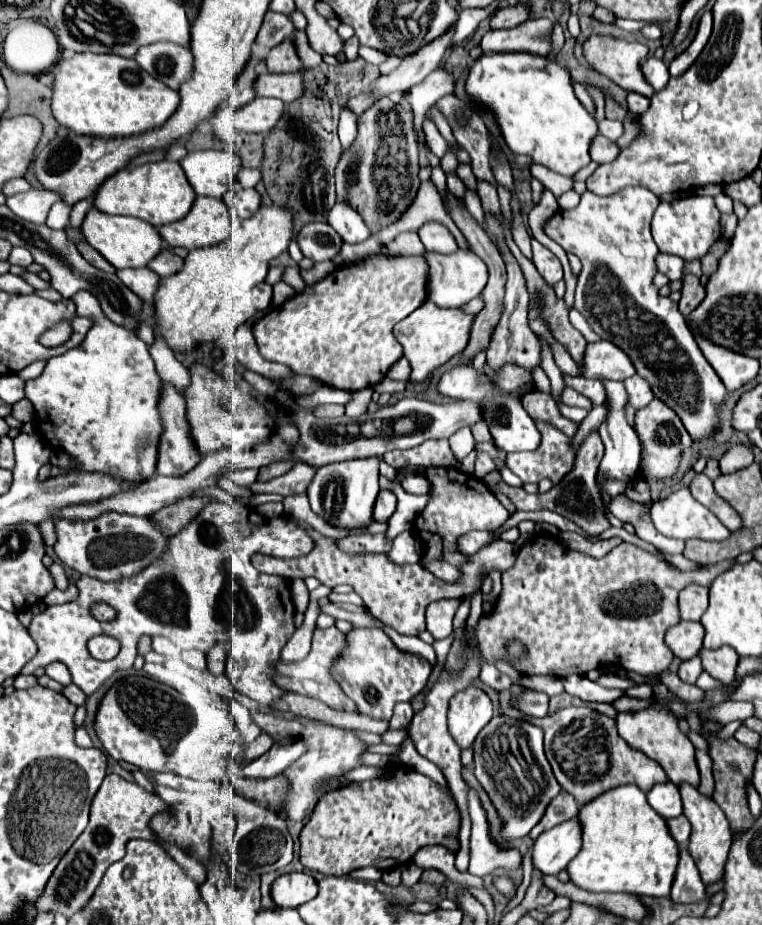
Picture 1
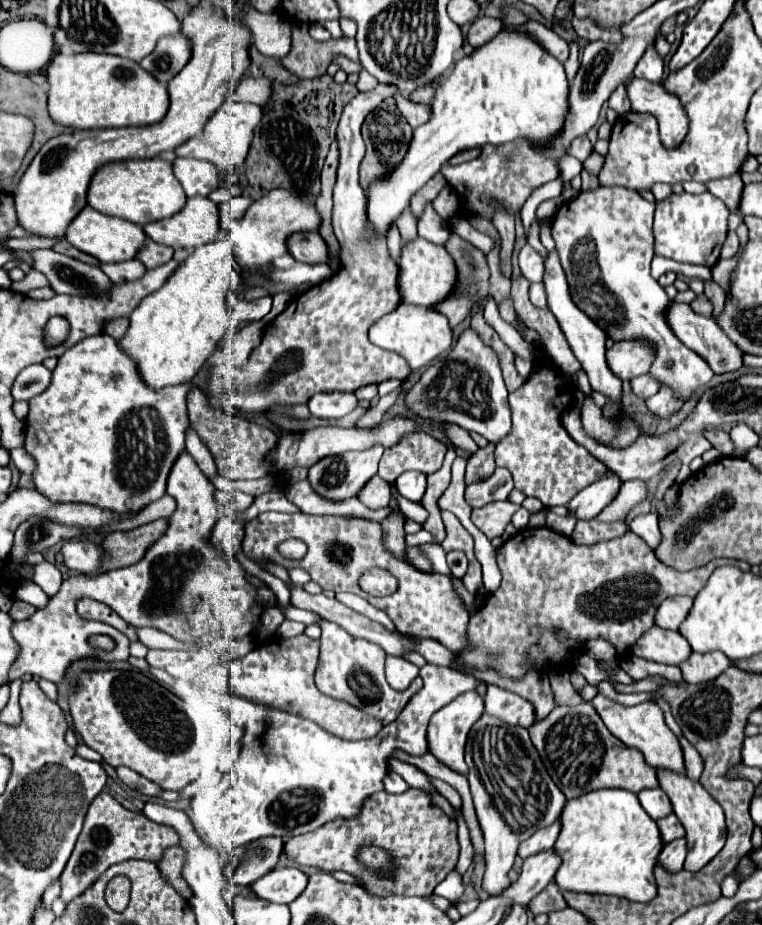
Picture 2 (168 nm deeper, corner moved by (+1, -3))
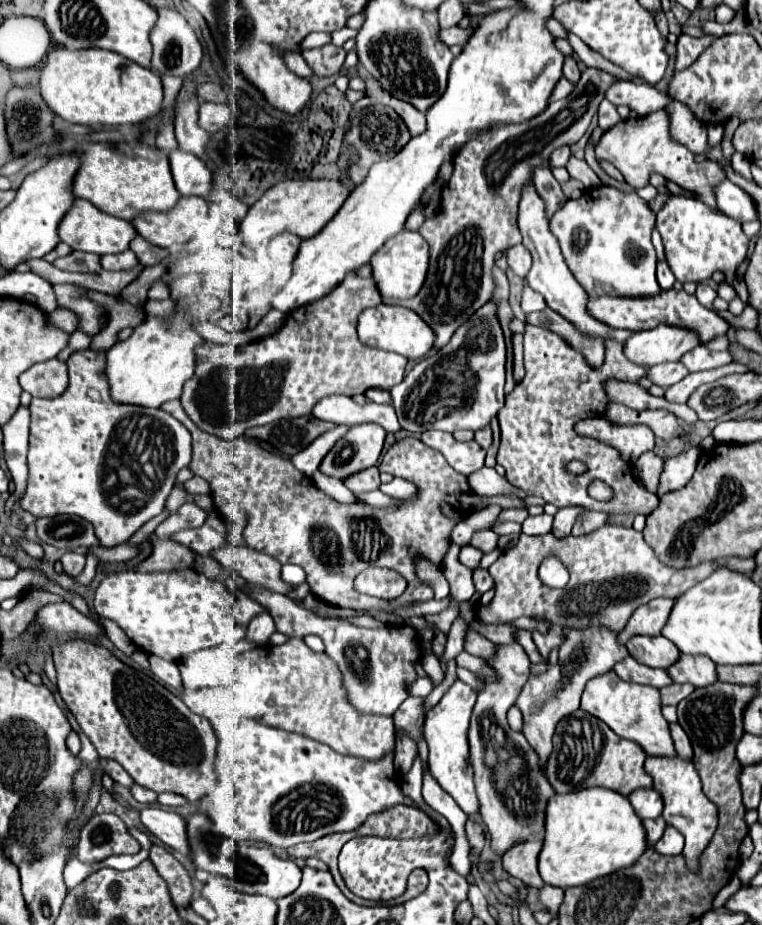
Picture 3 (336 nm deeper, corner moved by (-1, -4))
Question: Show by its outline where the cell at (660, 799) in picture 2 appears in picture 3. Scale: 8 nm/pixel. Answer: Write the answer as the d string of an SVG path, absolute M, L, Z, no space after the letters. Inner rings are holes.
M641 788L629 794L631 806L635 806L635 812L639 818L659 818L663 814L663 798L653 788Z

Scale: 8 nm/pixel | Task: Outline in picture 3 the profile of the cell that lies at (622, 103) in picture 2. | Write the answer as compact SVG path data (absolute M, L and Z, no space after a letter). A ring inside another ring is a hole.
M617 82L607 90L605 98L615 106L625 104L639 116L647 116L655 110L661 110L667 102L667 94L661 94L657 88L645 82Z

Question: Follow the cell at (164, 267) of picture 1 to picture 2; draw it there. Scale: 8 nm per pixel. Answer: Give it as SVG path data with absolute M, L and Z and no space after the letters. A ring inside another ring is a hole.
M147 239L143 243L143 249L139 249L137 257L147 269L153 269L153 267L159 267L159 265L165 265L167 261L171 261L173 259L173 249Z

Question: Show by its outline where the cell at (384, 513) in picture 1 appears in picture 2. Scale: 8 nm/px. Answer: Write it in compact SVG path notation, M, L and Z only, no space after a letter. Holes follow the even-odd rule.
M379 475L373 477L371 483L367 483L361 493L359 493L359 501L363 505L367 505L369 509L381 509L387 507L391 501L391 493L389 493L389 483L385 479L381 479Z

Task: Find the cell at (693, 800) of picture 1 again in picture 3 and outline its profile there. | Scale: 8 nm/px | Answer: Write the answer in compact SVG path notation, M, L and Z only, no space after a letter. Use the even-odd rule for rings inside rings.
M647 758L645 760L645 770L653 778L653 788L663 796L665 810L663 818L669 822L669 826L677 828L685 836L685 862L691 872L699 870L699 856L705 852L709 846L717 822L719 822L719 810L717 806L703 794L701 790L701 780L691 762L685 762L681 758Z

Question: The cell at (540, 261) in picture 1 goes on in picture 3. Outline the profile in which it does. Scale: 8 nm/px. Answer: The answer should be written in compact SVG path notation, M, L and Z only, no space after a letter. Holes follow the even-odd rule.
M517 244L517 246L507 250L507 262L509 262L509 268L523 280L527 278L531 264L533 264L531 254L529 254L529 250L525 250L523 244Z

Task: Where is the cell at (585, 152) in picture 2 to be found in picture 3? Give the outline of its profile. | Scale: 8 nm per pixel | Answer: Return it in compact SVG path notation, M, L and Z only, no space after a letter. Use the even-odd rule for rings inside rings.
M563 146L561 150L555 150L555 152L551 154L553 166L565 166L565 164L569 162L569 158L571 158L571 148L569 148L569 146Z

